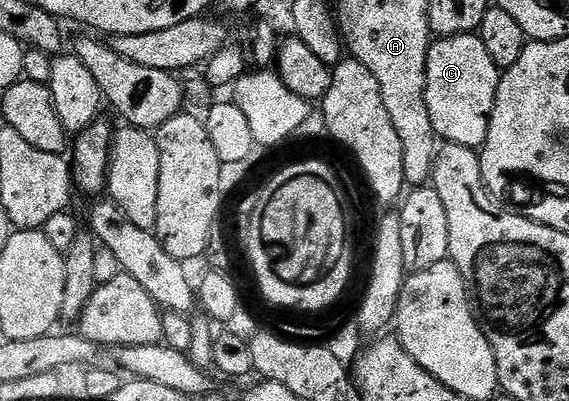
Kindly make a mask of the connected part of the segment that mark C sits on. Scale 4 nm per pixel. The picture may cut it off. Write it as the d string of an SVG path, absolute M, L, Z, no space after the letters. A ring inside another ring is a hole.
M478 33L454 34L451 38L432 41L431 50L427 53L427 107L429 120L433 120L436 135L444 143L453 146L482 147L491 131L491 113L495 107L500 77L499 65L495 63L493 56L489 56L489 48L485 48Z

